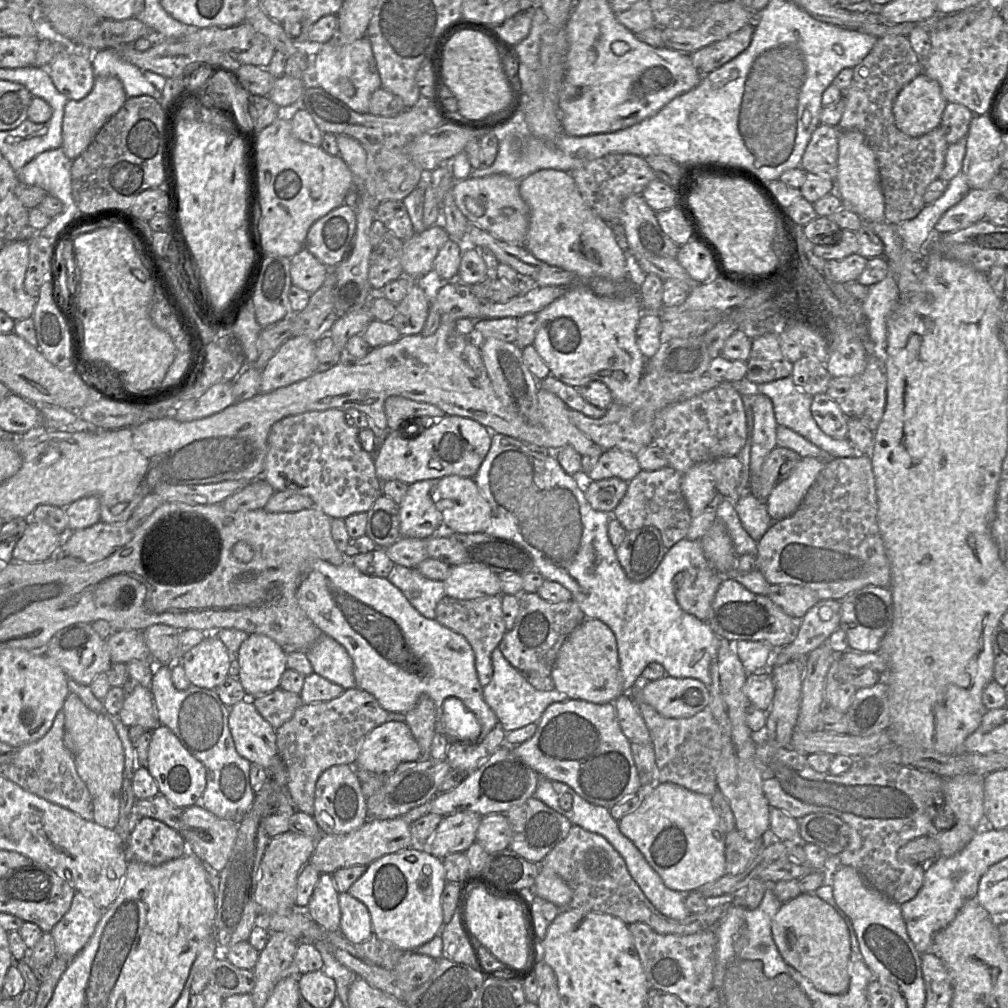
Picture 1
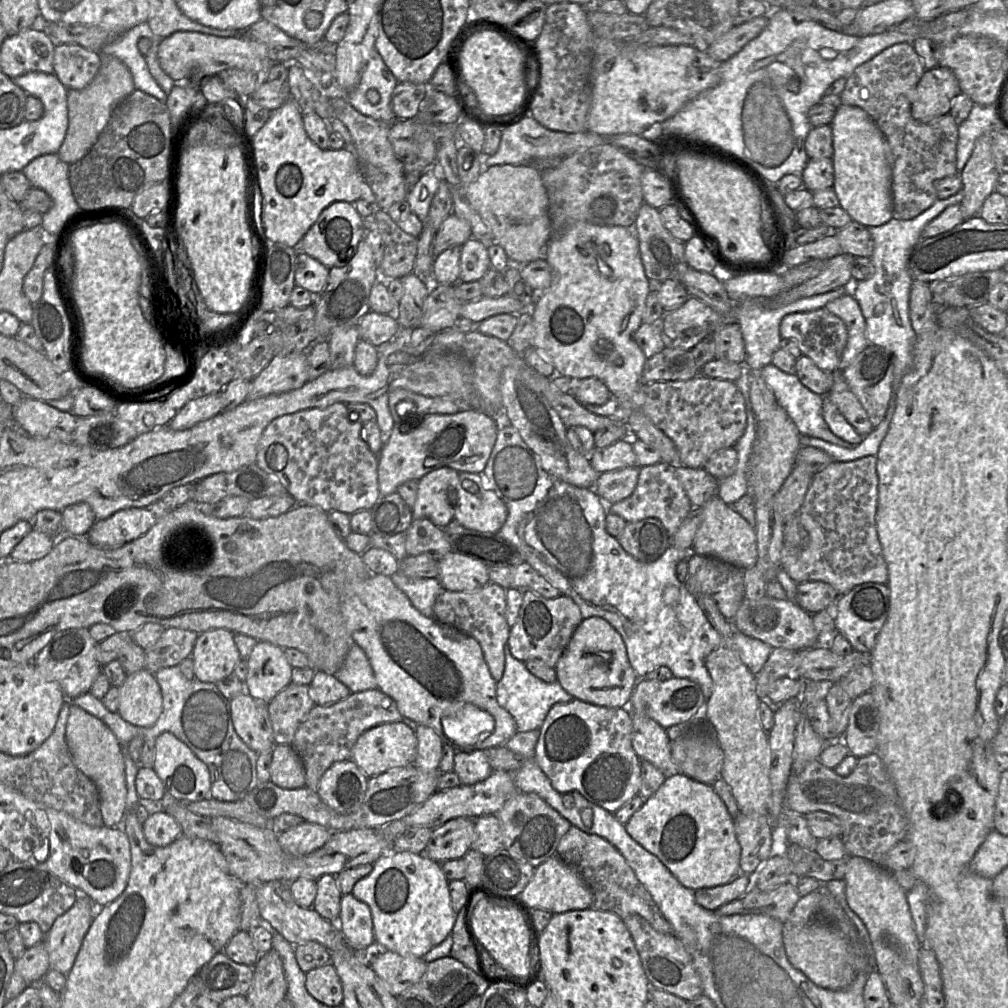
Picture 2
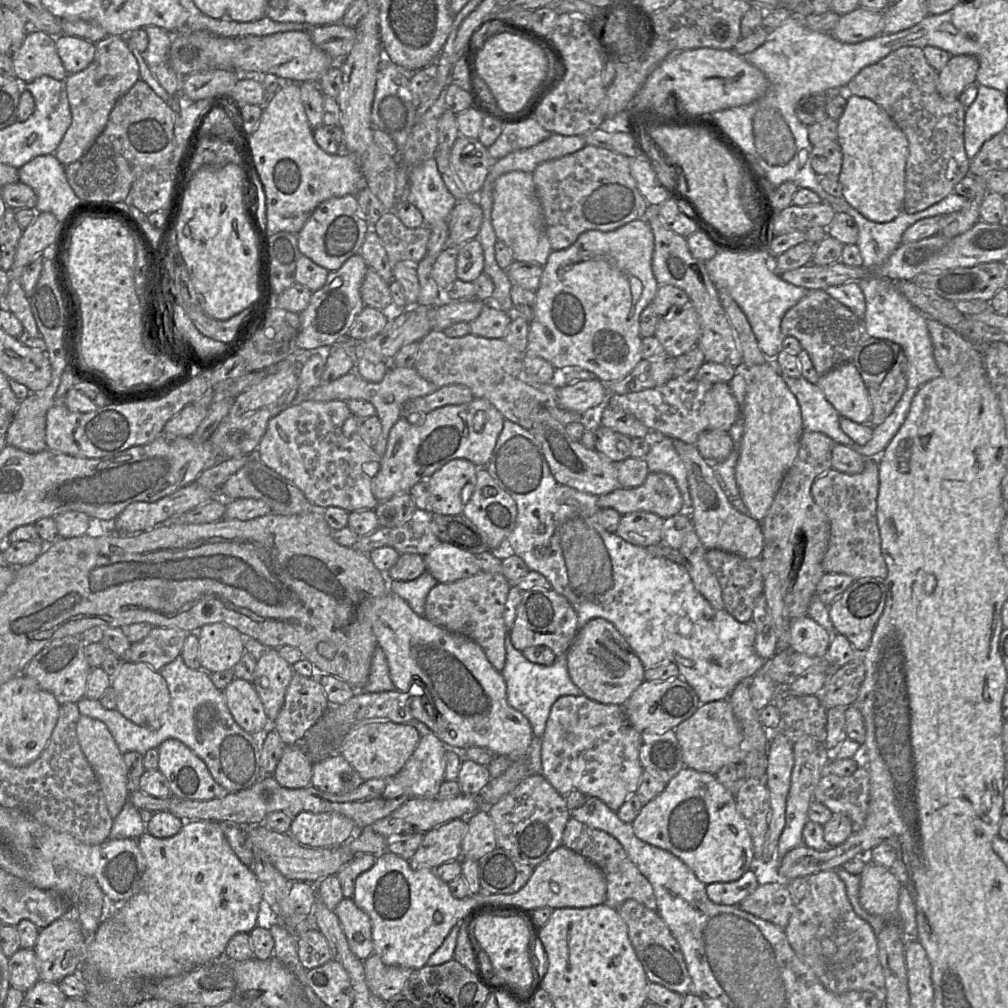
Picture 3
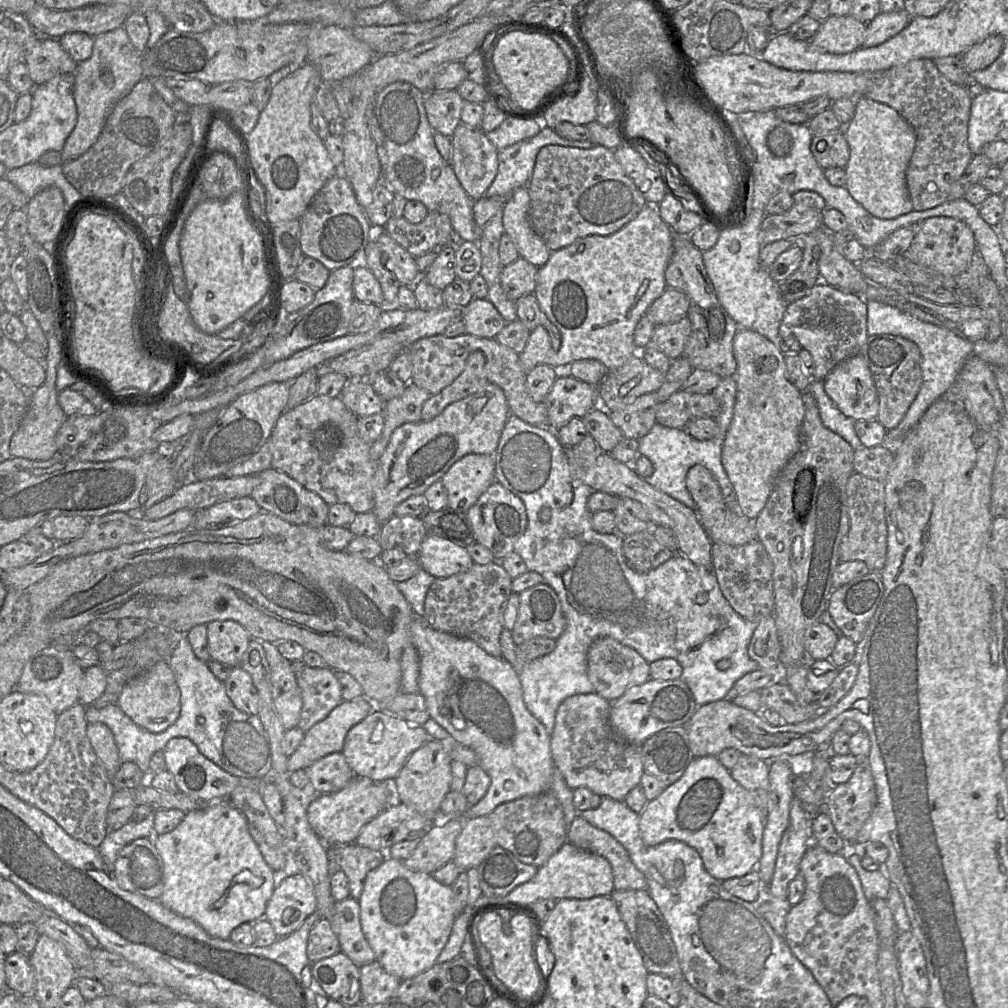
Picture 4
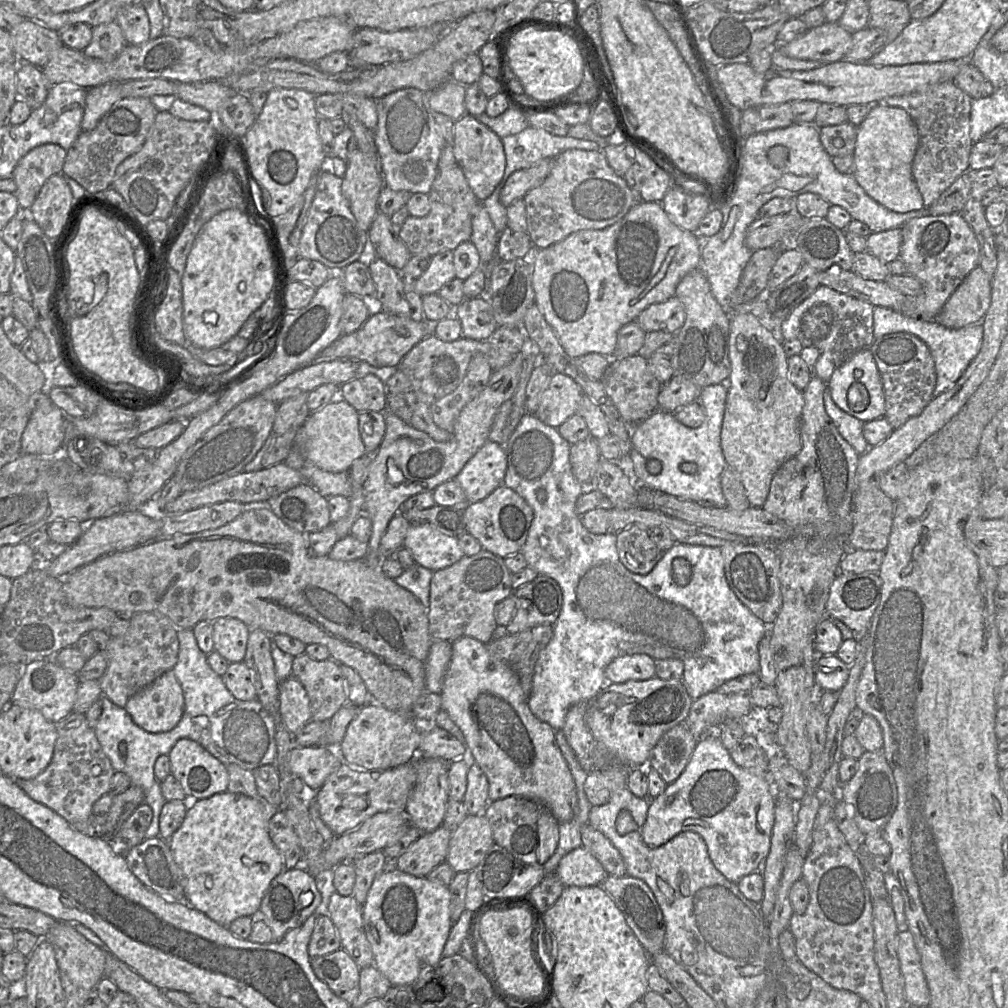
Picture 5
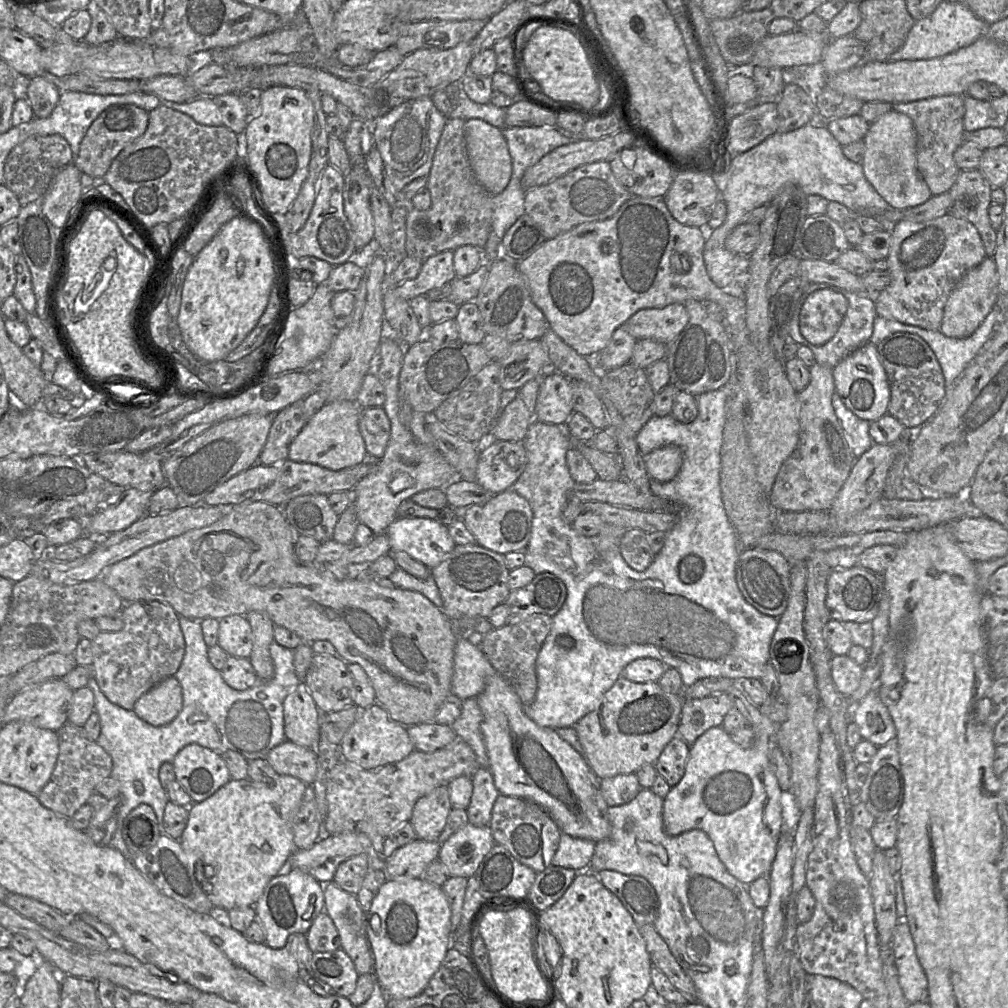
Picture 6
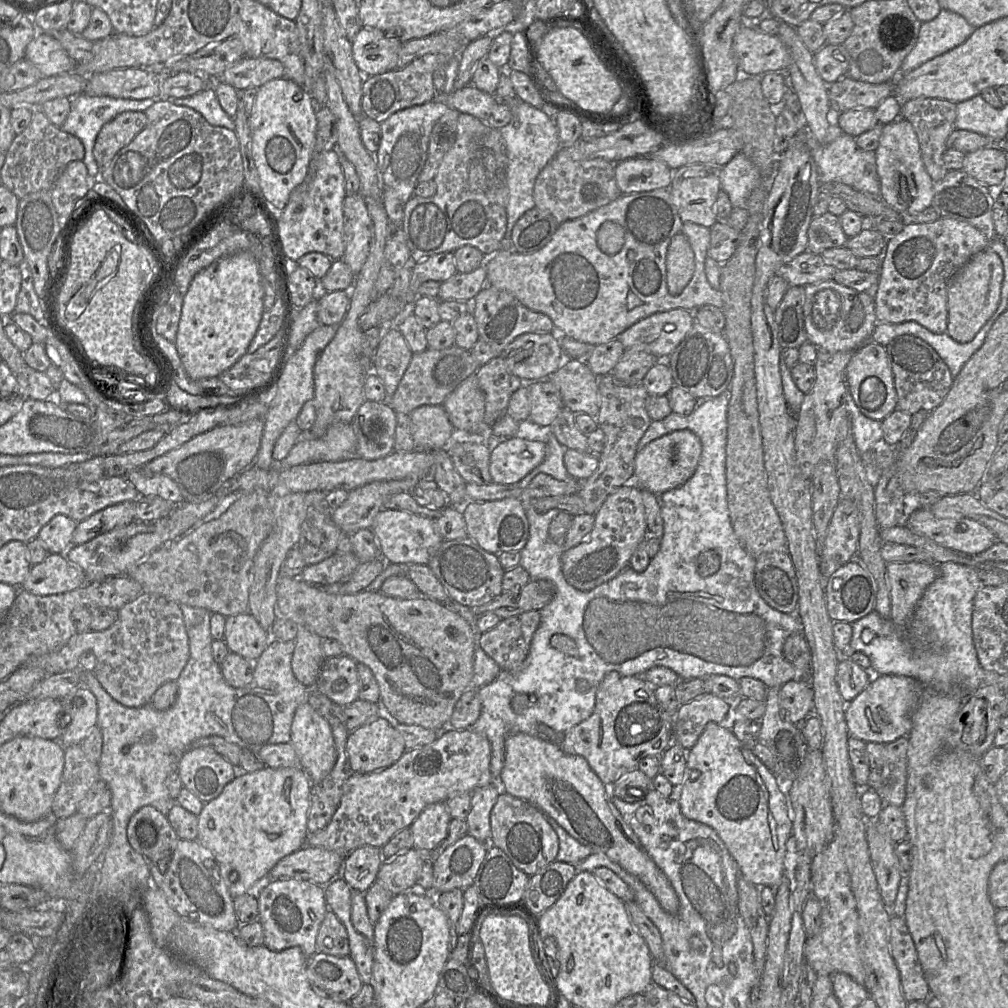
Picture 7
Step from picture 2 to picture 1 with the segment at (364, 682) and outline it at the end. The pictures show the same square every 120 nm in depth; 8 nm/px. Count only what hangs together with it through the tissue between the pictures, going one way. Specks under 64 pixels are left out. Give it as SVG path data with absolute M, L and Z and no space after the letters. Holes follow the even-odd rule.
M323 634L305 652L313 672L345 690L356 687L353 661L346 649L336 640Z

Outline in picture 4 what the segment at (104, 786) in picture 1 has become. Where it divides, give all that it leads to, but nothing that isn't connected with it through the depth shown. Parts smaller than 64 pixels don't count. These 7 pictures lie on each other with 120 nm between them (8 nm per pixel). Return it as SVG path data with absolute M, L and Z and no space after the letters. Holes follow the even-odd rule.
M88 723L86 735L113 784L114 776L120 768L121 762L111 730L102 723Z

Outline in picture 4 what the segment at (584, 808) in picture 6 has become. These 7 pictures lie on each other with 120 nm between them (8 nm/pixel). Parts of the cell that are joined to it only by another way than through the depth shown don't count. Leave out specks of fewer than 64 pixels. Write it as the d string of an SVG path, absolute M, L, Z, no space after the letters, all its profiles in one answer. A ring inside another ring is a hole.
M423 617L412 620L409 632L411 645L419 655L418 693L425 699L430 718L450 734L452 742L472 748L477 755L477 764L490 777L484 797L477 804L469 806L461 818L488 816L500 804L550 791L554 773L550 735L525 706L521 683L511 664L502 657L496 658L486 653L470 639L433 629Z

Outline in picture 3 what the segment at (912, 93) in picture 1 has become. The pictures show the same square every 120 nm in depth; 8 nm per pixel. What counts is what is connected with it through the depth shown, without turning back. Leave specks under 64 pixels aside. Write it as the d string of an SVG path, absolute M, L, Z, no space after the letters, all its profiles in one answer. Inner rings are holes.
M972 55L952 56L938 72L937 90L948 101L958 99L963 90L976 83L979 61Z

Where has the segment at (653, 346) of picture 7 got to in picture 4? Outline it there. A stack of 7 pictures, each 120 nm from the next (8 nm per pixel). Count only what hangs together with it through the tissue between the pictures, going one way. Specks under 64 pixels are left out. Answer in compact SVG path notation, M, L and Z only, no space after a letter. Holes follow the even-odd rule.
M667 287L649 307L648 315L657 325L673 324L687 317L690 307L688 296L681 290Z

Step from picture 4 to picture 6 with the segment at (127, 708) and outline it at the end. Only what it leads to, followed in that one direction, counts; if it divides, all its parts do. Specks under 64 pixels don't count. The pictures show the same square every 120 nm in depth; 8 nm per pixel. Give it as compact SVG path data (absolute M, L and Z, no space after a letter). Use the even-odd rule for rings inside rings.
M171 676L143 694L132 711L146 723L160 727L170 723L180 713L182 704L182 687Z

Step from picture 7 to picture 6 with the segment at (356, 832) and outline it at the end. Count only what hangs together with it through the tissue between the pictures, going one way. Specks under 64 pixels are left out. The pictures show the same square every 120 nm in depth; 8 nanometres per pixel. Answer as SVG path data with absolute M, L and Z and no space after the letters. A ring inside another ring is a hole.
M458 736L444 748L434 752L414 750L403 760L378 769L364 770L342 760L328 776L327 815L323 832L326 835L360 832L366 834L373 845L381 843L410 821L418 799L439 786L448 785L457 777L466 776L472 779L480 768L472 748Z

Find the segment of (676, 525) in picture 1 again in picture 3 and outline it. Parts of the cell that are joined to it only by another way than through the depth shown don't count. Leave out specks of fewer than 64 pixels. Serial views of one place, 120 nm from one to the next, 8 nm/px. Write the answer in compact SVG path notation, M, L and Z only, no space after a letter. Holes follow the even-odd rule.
M663 472L649 473L638 487L619 488L598 496L597 505L600 509L613 509L620 515L644 511L653 513L662 519L685 511L675 480Z

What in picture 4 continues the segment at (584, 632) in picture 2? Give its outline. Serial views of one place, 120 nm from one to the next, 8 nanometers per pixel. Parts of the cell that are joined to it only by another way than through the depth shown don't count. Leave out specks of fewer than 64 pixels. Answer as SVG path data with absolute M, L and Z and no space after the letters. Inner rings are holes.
M610 637L596 639L587 654L587 675L594 692L609 702L621 697L627 689L650 679L649 663L633 648Z

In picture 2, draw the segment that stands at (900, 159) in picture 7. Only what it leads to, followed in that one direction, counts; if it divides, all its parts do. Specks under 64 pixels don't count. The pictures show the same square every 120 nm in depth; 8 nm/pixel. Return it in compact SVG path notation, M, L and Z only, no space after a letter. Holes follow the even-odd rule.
M841 105L830 124L833 131L833 189L852 220L866 227L881 226L893 218L892 155L884 135L858 106Z

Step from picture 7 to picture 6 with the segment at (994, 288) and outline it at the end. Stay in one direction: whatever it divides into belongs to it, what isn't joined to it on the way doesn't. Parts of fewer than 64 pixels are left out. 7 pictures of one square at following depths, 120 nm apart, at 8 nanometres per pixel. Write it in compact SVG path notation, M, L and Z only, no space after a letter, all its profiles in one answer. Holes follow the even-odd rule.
M993 257L983 261L966 272L952 289L943 309L939 330L948 337L970 336L995 306L997 299L997 268Z

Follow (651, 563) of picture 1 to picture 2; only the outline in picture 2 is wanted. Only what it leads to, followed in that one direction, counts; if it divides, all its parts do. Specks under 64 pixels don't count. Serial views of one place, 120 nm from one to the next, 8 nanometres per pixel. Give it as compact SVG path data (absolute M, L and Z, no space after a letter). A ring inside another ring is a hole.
M655 518L626 523L616 539L625 552L645 564L658 560L670 546L663 524Z

